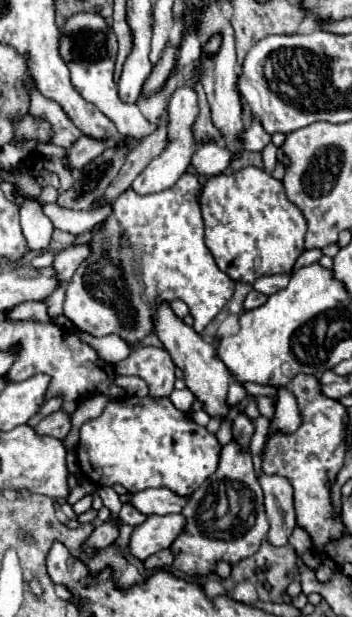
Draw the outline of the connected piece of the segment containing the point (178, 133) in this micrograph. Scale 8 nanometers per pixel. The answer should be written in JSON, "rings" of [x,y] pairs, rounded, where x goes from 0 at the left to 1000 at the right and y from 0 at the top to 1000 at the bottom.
{"rings":[[[545,133],[523,136],[517,143],[506,143],[494,152],[489,152],[489,162],[483,162],[483,172],[477,172],[477,185],[483,185],[483,201],[477,201],[477,220],[483,220],[483,233],[477,240],[449,253],[438,256],[409,276],[403,282],[372,298],[372,305],[398,316],[438,314],[460,311],[472,305],[489,305],[506,288],[528,279],[534,266],[540,266],[540,256],[551,250],[551,217],[545,217],[545,201],[557,194],[557,185],[563,185],[563,169],[557,169],[557,149],[545,146]]]}

